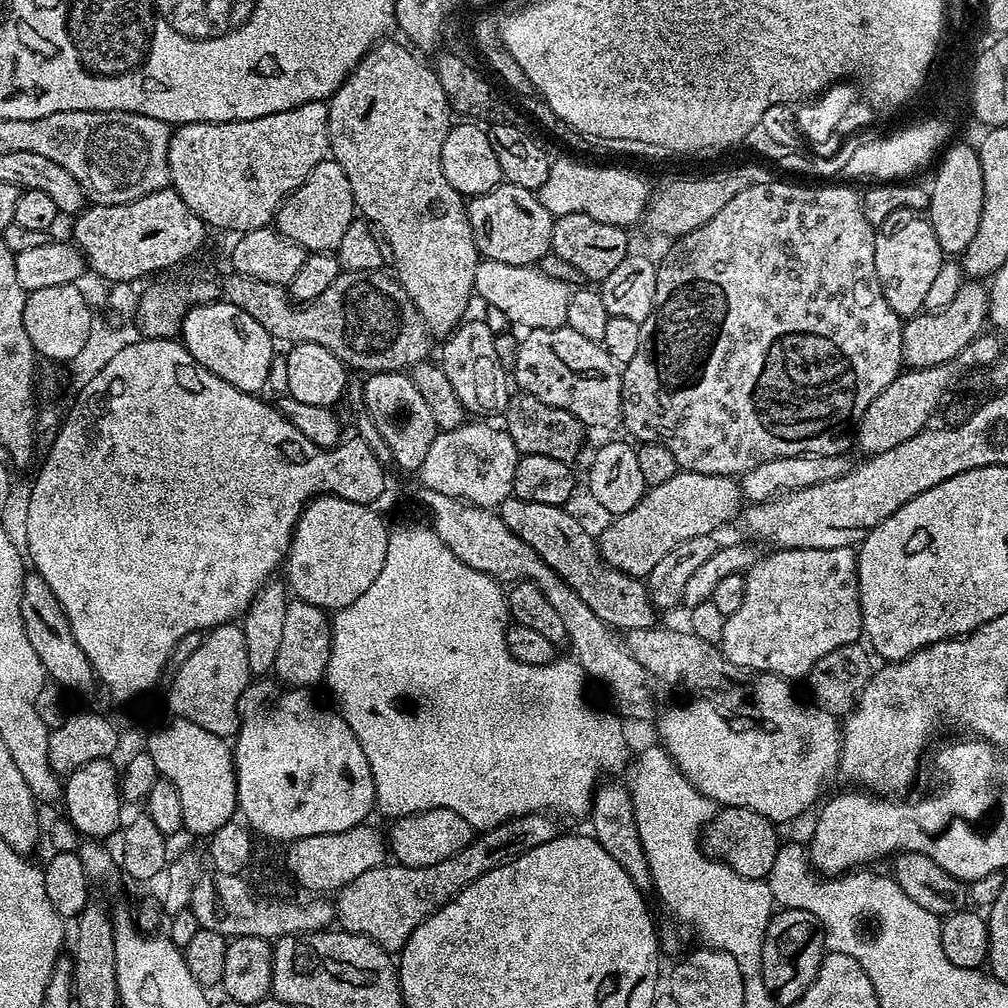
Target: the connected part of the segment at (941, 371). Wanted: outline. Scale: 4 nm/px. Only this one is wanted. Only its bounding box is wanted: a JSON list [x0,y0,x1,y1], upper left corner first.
[855,334,1006,457]

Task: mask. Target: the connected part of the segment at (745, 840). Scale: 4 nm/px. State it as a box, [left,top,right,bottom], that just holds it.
[702,807,782,881]

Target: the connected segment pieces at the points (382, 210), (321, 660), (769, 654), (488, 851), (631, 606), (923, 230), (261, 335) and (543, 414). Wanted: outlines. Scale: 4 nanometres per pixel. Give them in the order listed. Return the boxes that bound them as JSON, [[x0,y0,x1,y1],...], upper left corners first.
[[327,38,482,338],[274,599,332,690],[718,548,864,682],[335,814,558,954],[498,498,657,630],[874,214,946,318],[179,302,272,393],[502,390,586,462]]

